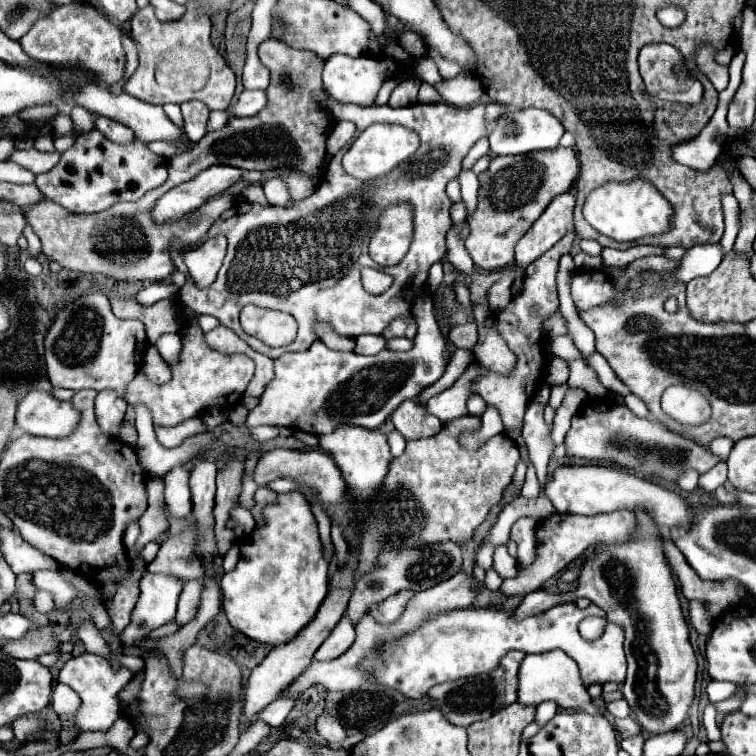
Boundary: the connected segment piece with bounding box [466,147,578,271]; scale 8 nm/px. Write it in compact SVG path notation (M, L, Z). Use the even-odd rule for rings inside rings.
M556 147L554 151L534 151L530 155L494 157L490 167L478 175L478 207L470 217L470 237L466 241L466 249L474 259L474 265L484 271L512 265L518 239L532 227L556 195L572 189L576 177L576 153L564 147Z

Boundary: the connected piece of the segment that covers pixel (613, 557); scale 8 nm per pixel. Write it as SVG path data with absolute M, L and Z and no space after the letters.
M636 515L638 517L638 529L626 545L618 547L608 547L602 553L596 553L592 559L588 559L580 571L578 577L578 589L568 591L568 593L548 593L548 591L534 591L522 599L522 603L514 611L514 619L522 621L524 617L538 615L546 611L550 605L560 605L560 603L572 603L578 597L588 597L592 603L602 607L612 623L618 623L626 631L626 641L624 641L624 651L628 659L628 677L622 685L624 699L630 703L632 717L636 723L648 733L648 735L658 735L666 731L680 729L688 709L694 699L694 683L696 683L696 657L694 649L688 641L688 625L682 615L682 607L676 595L676 583L670 571L670 565L666 563L664 551L662 551L662 533L646 515Z

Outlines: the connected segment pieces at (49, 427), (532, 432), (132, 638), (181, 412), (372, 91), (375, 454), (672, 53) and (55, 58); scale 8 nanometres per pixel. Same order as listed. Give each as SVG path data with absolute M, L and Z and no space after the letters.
M30 391L18 405L16 425L38 437L68 437L80 423L80 413L68 401L58 401L50 393Z
M530 401L526 415L524 415L524 427L522 437L526 441L530 461L536 467L536 477L540 481L540 489L544 489L548 481L548 463L552 455L552 441L550 441L550 427L544 423L544 405Z
M146 573L140 581L140 591L140 599L130 615L130 625L120 635L124 649L138 647L148 639L150 631L174 621L182 583L170 579L170 575Z
M193 320L184 325L180 337L182 337L182 351L178 361L170 365L172 379L168 383L156 385L148 381L148 377L140 369L124 393L124 399L130 405L144 403L150 407L154 425L174 427L194 415L202 415L210 407L217 407L220 410L233 407L242 399L248 381L254 375L254 363L250 359L246 359L244 355L220 355L216 349L207 345L203 331Z
M383 54L380 58L368 57L368 55L360 55L360 57L330 57L326 59L324 65L324 89L340 103L358 103L358 105L372 105L376 99L378 89L382 87L382 83L386 81L386 75L382 73L393 72L393 76L402 73L403 67L400 67L398 60Z
M342 425L342 427L336 427L328 435L320 435L318 439L320 439L320 447L326 453L330 453L334 457L334 461L338 463L354 499L366 501L368 497L372 497L378 491L378 487L382 485L382 479L386 477L390 457L392 457L390 447L386 443L386 435L382 435L382 431L354 427L354 425Z
M668 43L646 45L638 57L640 75L644 79L646 91L666 101L680 103L698 103L702 99L702 85L698 79L686 73L686 91L682 91L680 75L674 73L674 67L684 63L682 53Z
M88 3L58 5L46 19L40 19L22 39L20 45L28 57L48 65L80 65L112 85L122 77L126 57L120 31Z

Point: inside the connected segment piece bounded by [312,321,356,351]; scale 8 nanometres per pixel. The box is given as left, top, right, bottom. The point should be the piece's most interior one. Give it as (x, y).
(323, 331)

